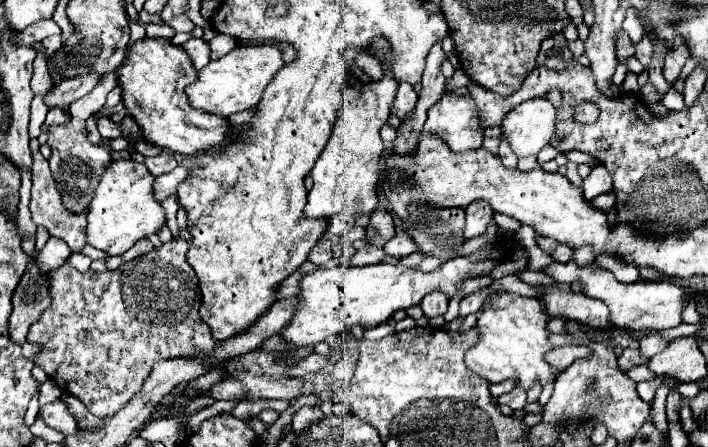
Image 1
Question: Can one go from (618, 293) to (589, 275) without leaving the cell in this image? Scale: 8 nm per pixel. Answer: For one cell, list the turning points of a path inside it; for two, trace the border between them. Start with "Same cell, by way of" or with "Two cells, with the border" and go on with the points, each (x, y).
Same cell, by way of (602, 292)

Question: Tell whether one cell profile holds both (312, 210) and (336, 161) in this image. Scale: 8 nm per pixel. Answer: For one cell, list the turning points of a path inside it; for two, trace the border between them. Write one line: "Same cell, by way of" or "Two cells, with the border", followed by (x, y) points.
Same cell, by way of (326, 185)

